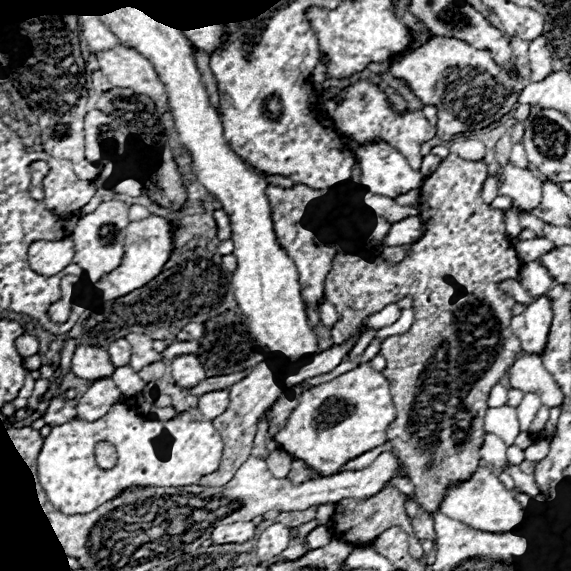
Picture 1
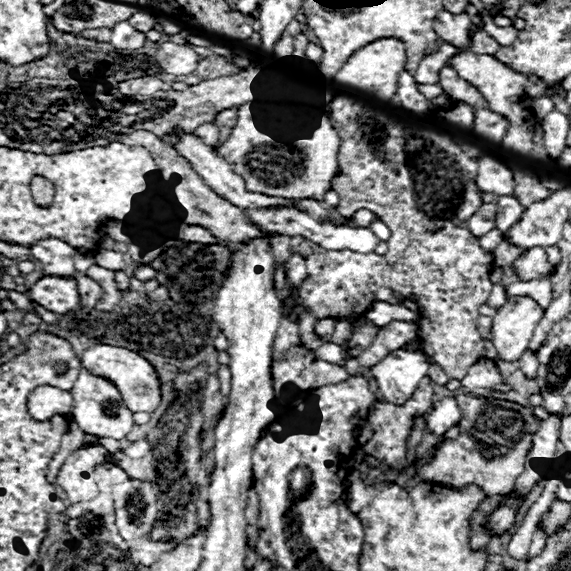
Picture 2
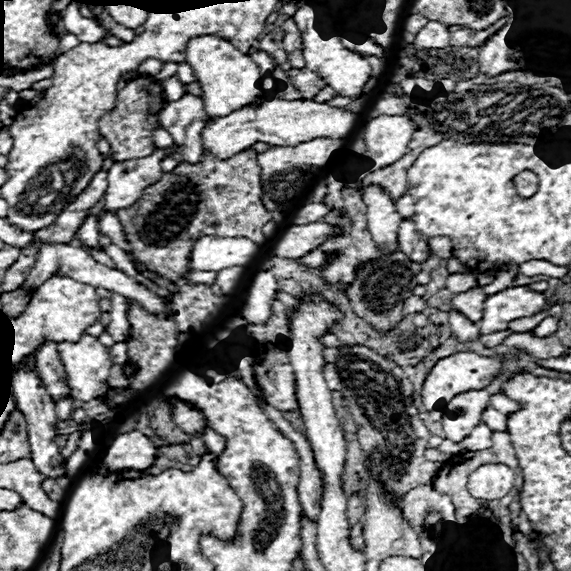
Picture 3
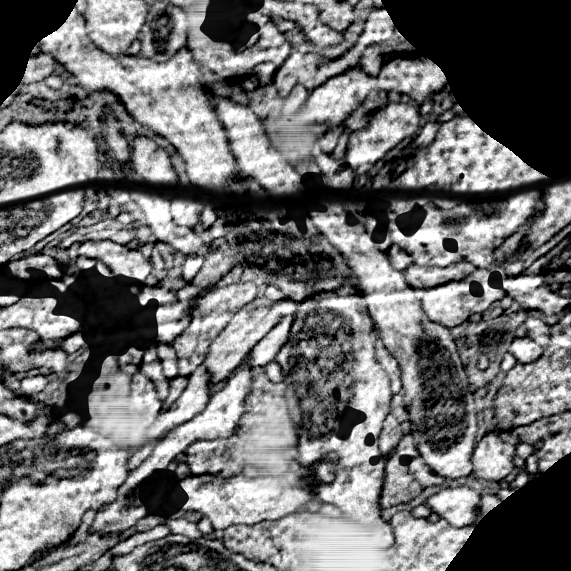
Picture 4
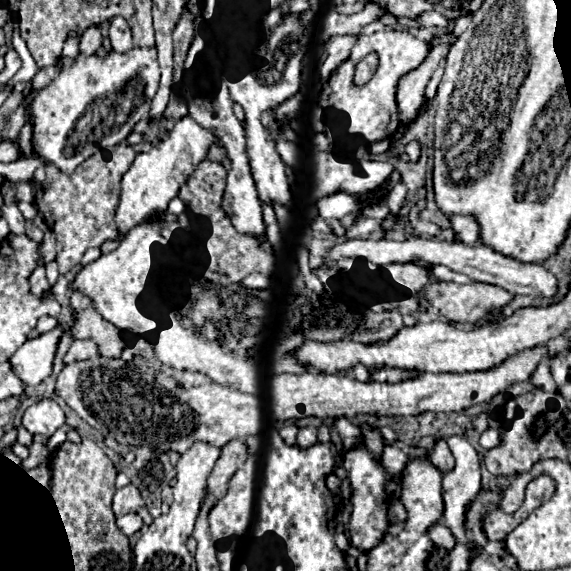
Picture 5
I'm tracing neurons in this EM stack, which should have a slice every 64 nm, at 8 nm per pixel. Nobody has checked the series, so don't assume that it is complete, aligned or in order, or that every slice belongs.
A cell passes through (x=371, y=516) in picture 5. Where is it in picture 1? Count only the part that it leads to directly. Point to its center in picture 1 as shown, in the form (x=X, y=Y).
(x=92, y=361)

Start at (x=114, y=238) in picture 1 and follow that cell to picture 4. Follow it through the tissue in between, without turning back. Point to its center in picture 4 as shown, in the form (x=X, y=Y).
(x=264, y=71)

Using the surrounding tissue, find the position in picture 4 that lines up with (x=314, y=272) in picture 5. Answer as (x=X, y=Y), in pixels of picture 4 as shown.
(x=205, y=243)

